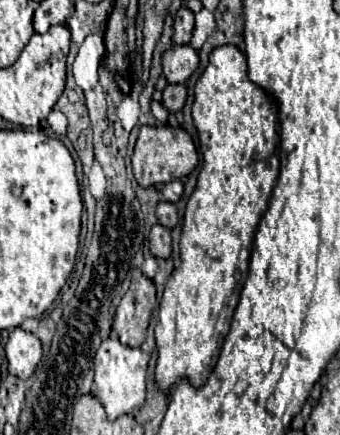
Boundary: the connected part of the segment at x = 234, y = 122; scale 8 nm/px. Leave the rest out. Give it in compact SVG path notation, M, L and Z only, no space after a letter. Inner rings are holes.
M221 45L211 53L209 65L195 85L193 123L199 133L199 147L205 163L199 171L195 191L187 199L183 231L179 239L179 267L165 283L165 293L155 317L155 341L159 351L155 383L159 383L159 391L167 393L171 393L179 379L187 379L195 389L199 389L213 371L239 303L239 293L247 279L257 223L267 209L279 175L279 121L275 105L263 89L249 81L245 55L237 47Z

